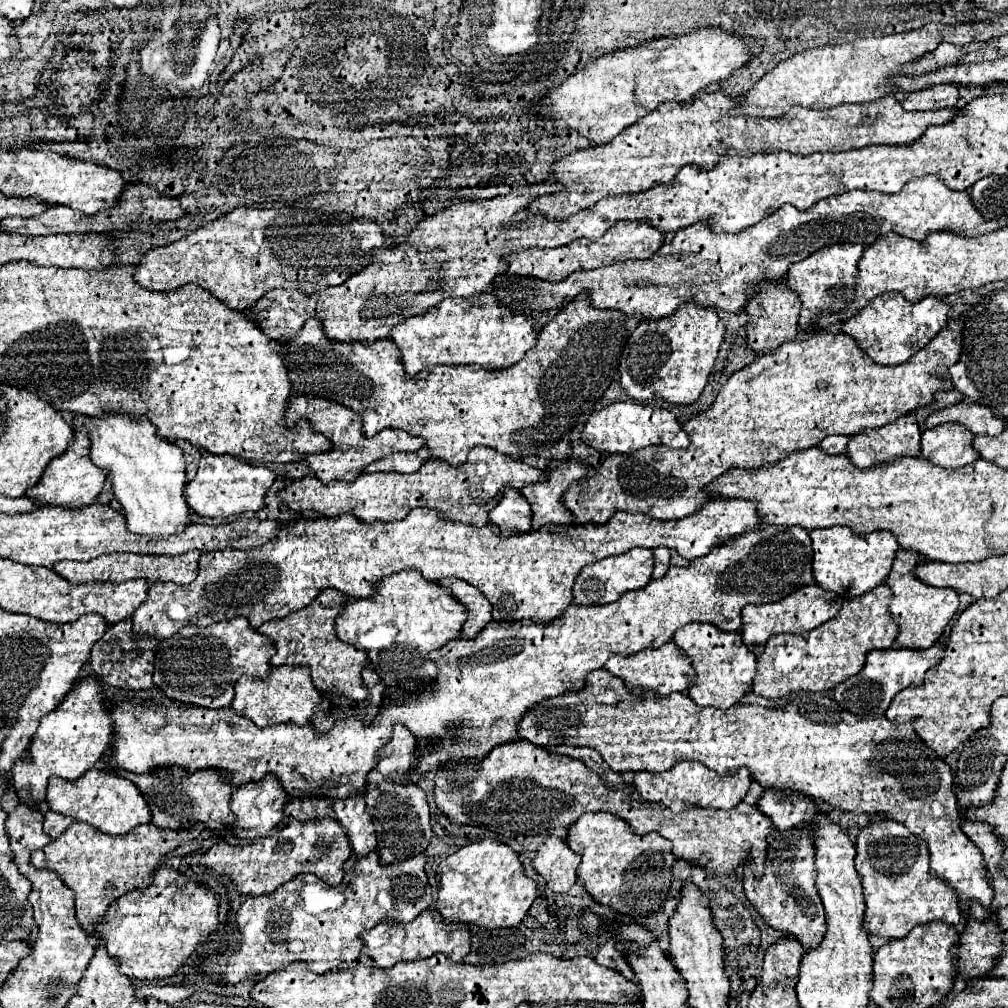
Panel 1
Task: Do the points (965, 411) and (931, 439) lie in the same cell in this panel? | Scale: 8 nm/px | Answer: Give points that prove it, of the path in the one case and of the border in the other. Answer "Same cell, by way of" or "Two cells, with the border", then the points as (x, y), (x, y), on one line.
Two cells, with the border (922, 430), (935, 428), (936, 426), (945, 423), (958, 423), (967, 426), (967, 429), (970, 429), (970, 432), (973, 432), (975, 435)

